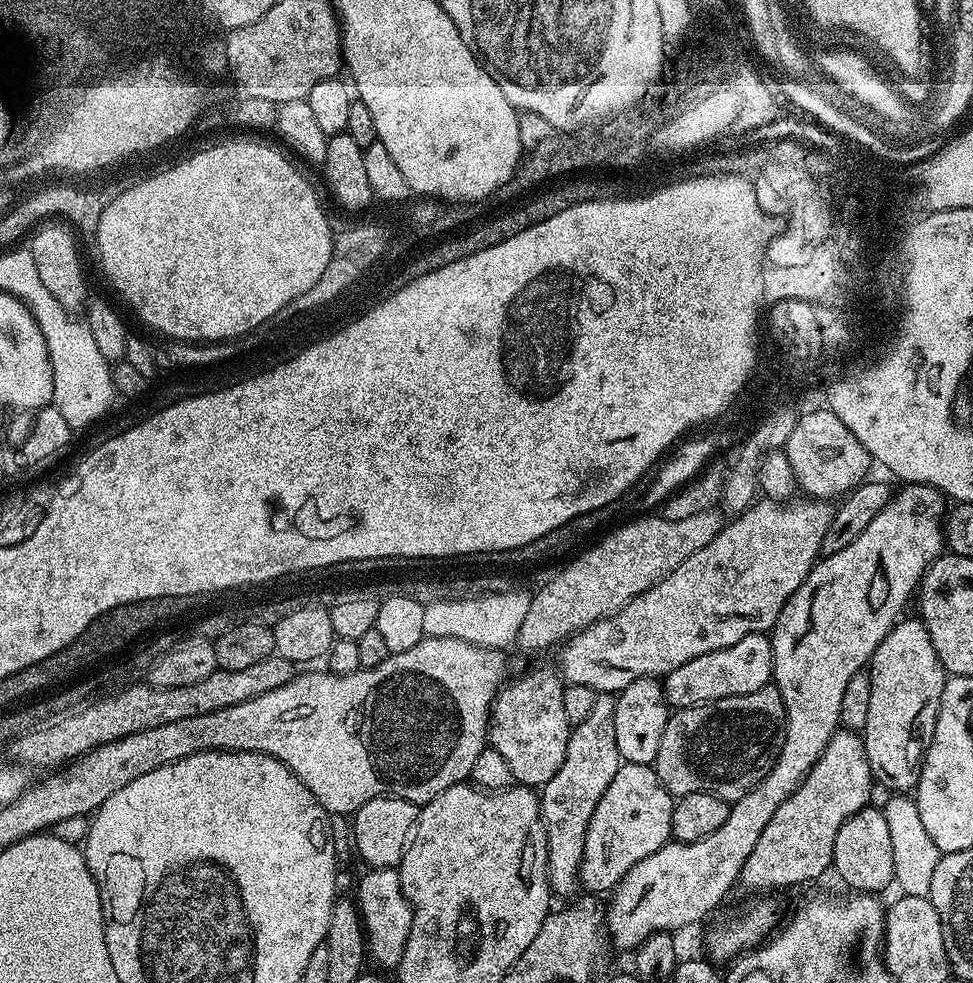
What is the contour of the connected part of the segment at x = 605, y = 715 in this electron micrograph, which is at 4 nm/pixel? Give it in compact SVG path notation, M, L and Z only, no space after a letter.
M597 695L590 715L582 718L582 722L572 729L566 746L566 758L558 774L542 785L539 793L548 847L548 883L557 897L572 896L576 888L578 892L582 846L586 842L590 818L594 818L594 806L598 806L598 798L606 794L606 786L610 786L622 763L618 742L614 739L615 709L615 695Z

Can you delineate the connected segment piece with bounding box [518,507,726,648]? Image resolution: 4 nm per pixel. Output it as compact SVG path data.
M715 507L689 517L680 514L676 520L663 520L652 515L656 514L644 514L641 520L632 520L614 529L534 592L530 610L526 610L526 618L520 627L519 643L536 648L543 640L563 642L596 620L611 616L623 604L629 604L635 596L650 590L650 586L682 566L694 550L702 550L702 546L714 539L726 523Z

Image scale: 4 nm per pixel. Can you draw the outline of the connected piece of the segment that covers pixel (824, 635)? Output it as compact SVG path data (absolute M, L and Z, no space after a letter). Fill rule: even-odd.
M905 483L903 485L904 488L901 492L897 491L895 495L893 495L892 499L889 501L887 506L882 510L878 510L878 514L874 514L874 519L870 521L870 526L866 526L866 530L862 530L862 534L858 534L858 538L854 538L854 542L850 542L850 546L846 546L846 550L838 550L838 554L830 554L829 556L825 556L823 558L817 559L816 563L812 565L812 569L808 571L808 577L804 579L802 582L802 586L798 586L798 590L794 590L794 594L790 597L786 603L782 606L782 614L778 614L778 618L776 619L776 625L774 625L770 630L770 639L772 641L772 678L775 683L776 689L782 694L782 698L784 699L784 705L786 706L786 718L788 719L788 729L786 730L786 734L784 735L784 744L780 747L780 752L776 755L776 763L773 764L772 769L768 771L767 775L763 777L759 781L759 783L755 784L748 793L746 793L742 799L735 801L728 809L728 817L726 818L726 822L722 822L722 826L718 826L718 830L714 830L714 834L706 834L706 838L698 838L698 842L686 842L685 844L679 842L669 842L667 844L663 844L661 848L658 850L654 850L654 854L650 854L650 858L642 858L642 862L638 862L629 872L627 872L620 881L619 884L616 885L614 891L611 893L610 899L612 901L606 904L606 932L612 935L612 940L614 943L617 944L620 948L629 948L629 950L635 950L640 947L641 944L644 943L646 938L650 938L651 936L655 936L657 934L672 934L675 933L675 928L684 928L687 924L696 924L699 922L703 916L711 917L713 913L712 911L715 910L716 907L719 906L720 903L724 900L724 895L727 894L728 891L731 890L732 887L737 887L738 881L740 879L740 871L742 870L742 866L746 866L746 858L750 858L750 850L754 850L754 842L758 842L758 838L762 834L762 830L766 830L766 822L770 822L770 818L774 818L774 810L778 810L778 806L782 802L786 802L786 798L790 798L790 794L795 790L796 787L800 785L800 783L805 780L808 776L808 772L815 764L818 762L818 758L822 754L822 750L826 750L826 746L830 742L830 738L833 736L835 732L841 727L840 723L840 711L842 710L842 694L846 691L846 682L850 682L850 678L854 678L854 674L856 672L861 671L871 661L872 655L874 654L874 650L880 643L882 642L882 638L886 638L886 634L888 631L891 630L896 625L897 620L901 619L902 613L900 612L904 608L904 603L907 602L908 599L913 599L914 593L919 589L920 580L924 576L924 572L926 569L934 563L934 561L942 555L946 548L946 541L944 539L944 521L946 519L946 507L944 508L944 503L946 503L946 497L943 492L940 491L938 488L932 488L928 484L910 484Z

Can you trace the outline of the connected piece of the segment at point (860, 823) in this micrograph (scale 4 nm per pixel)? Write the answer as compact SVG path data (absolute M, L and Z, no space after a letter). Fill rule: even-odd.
M879 807L864 808L838 830L834 838L832 868L852 887L849 889L856 892L880 894L887 884L891 885L895 881L894 849L890 843L890 829L886 827L886 818Z

